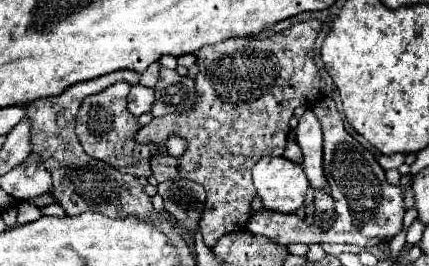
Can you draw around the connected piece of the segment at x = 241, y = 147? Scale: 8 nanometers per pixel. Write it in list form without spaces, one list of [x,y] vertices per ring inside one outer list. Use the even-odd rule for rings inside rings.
[[[318,20],[298,22],[270,38],[234,38],[224,40],[214,46],[206,46],[198,52],[198,76],[196,82],[196,100],[190,110],[184,110],[180,114],[160,116],[154,118],[148,126],[142,126],[138,132],[138,142],[154,142],[162,144],[168,136],[184,136],[188,142],[188,150],[184,156],[174,158],[166,154],[158,154],[152,158],[152,172],[158,182],[166,180],[178,180],[188,178],[204,186],[206,190],[206,202],[204,212],[200,218],[200,232],[204,236],[204,244],[212,248],[222,236],[230,232],[246,230],[246,224],[252,216],[250,202],[256,194],[250,170],[262,156],[282,156],[288,132],[290,132],[290,118],[294,108],[298,106],[311,106],[324,96],[324,82],[314,66],[314,42],[320,32]]]

